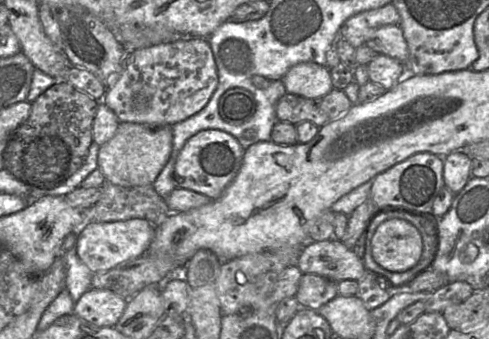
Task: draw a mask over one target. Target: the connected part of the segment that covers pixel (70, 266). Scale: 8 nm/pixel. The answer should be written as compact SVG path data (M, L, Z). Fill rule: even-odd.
M75 246L61 253L61 256L66 267L65 289L76 303L85 292L91 289L93 273L78 257Z

